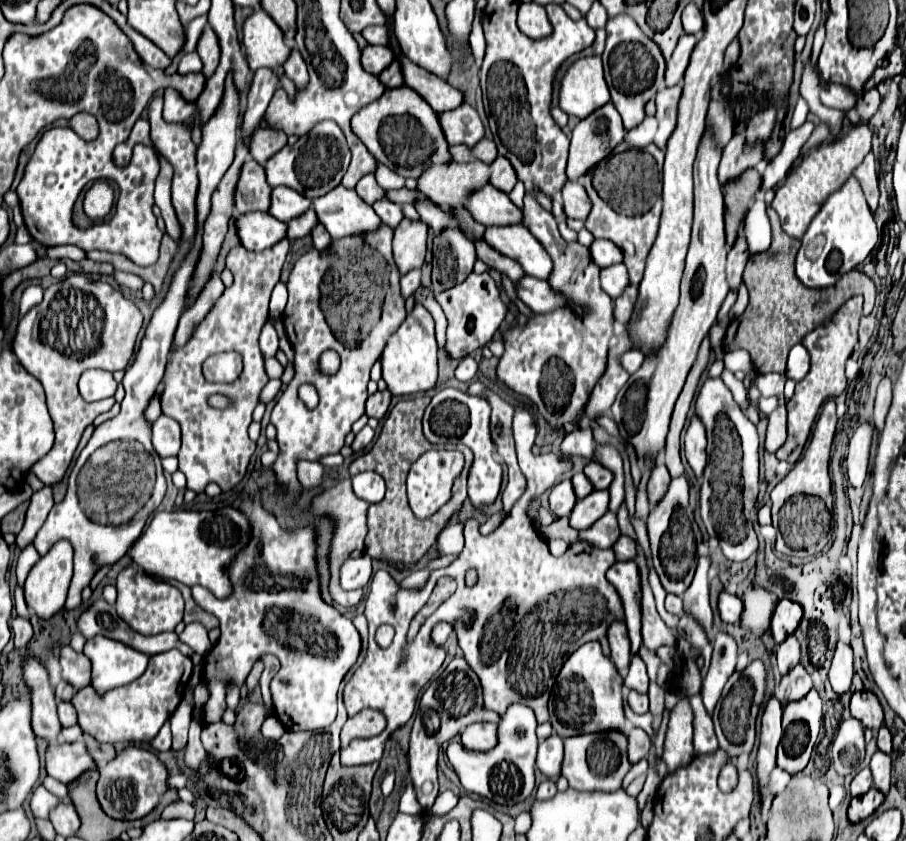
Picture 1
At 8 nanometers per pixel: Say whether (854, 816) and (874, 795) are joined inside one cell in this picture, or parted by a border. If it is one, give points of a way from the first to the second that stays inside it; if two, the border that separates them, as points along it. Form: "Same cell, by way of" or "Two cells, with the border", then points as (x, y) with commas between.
Same cell, by way of (862, 809), (868, 798)

